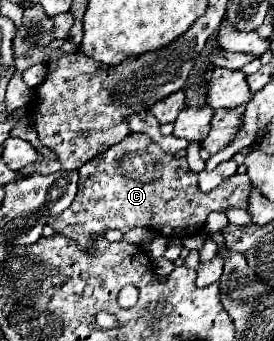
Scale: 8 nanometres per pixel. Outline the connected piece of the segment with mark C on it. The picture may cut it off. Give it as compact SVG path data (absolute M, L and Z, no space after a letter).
M131 133L123 143L109 147L105 153L87 161L79 169L77 195L73 203L61 215L49 217L47 223L55 229L55 233L71 237L83 249L89 247L91 235L103 235L107 229L119 229L125 233L133 227L147 227L147 229L155 229L159 235L169 239L187 239L201 231L211 211L225 211L229 207L245 209L249 187L251 181L247 175L233 175L231 179L219 183L219 187L215 187L213 191L201 193L197 187L197 173L189 171L187 159L175 159L171 153L165 153L145 133Z

